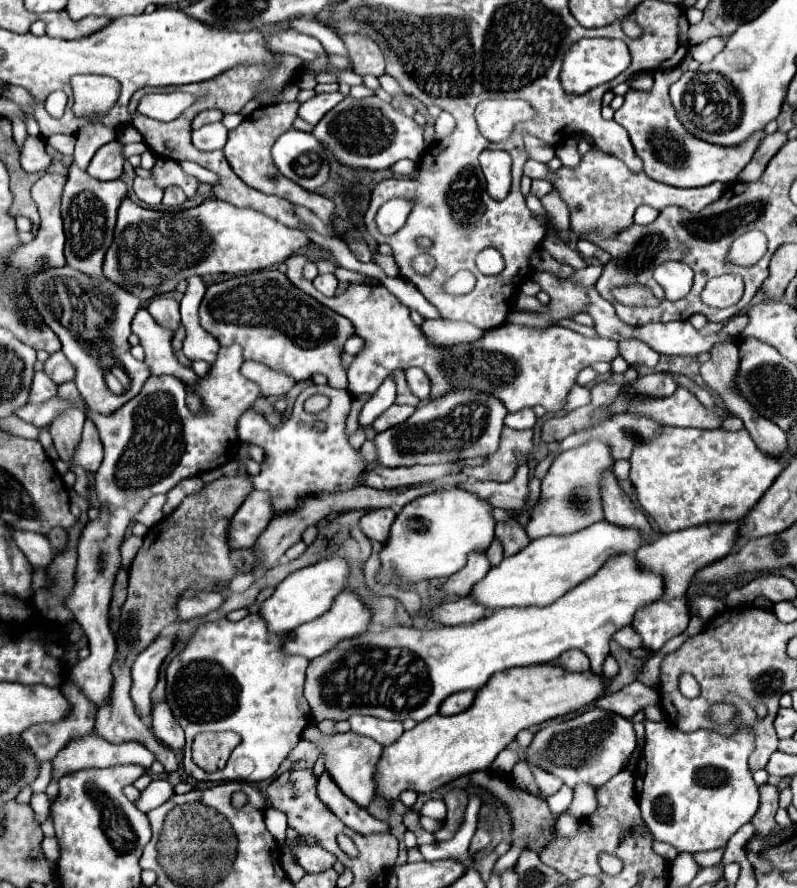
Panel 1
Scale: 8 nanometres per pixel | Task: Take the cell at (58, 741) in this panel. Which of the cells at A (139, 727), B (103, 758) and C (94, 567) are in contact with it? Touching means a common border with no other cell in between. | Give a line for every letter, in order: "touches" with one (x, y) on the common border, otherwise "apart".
A: touches (95, 719)
B: touches (70, 741)
C: touches (82, 693)

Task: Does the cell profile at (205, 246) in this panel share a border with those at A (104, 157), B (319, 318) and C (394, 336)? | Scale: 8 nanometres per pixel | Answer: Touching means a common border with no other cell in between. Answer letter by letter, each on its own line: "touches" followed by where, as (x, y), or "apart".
A: apart
B: touches (254, 270)
C: touches (290, 255)

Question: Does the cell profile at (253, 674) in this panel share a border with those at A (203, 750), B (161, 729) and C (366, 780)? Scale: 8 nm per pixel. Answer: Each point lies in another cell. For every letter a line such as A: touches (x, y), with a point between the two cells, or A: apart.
A: touches (228, 757)
B: touches (178, 723)
C: touches (304, 729)

